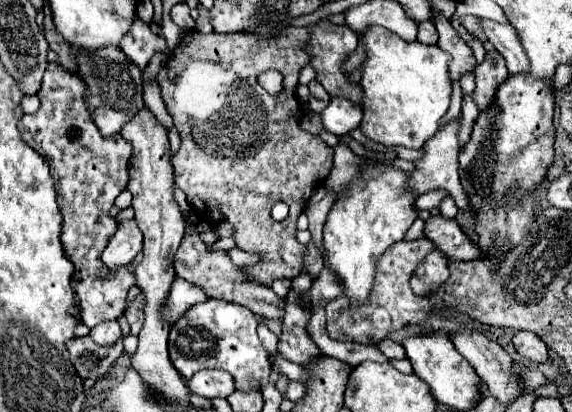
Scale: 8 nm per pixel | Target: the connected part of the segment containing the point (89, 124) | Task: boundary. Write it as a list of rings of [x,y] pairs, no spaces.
[[[49,63],[37,97],[41,101],[39,109],[33,115],[21,117],[21,137],[27,145],[39,151],[51,167],[57,183],[57,203],[63,213],[61,241],[67,257],[75,265],[71,287],[79,297],[81,321],[87,327],[95,327],[101,321],[117,319],[125,311],[125,297],[135,285],[135,275],[129,269],[121,269],[119,275],[109,275],[107,267],[99,259],[117,229],[117,221],[109,217],[109,209],[127,185],[131,145],[127,145],[119,135],[105,141],[87,111],[83,81],[73,73],[63,71],[61,65]]]

